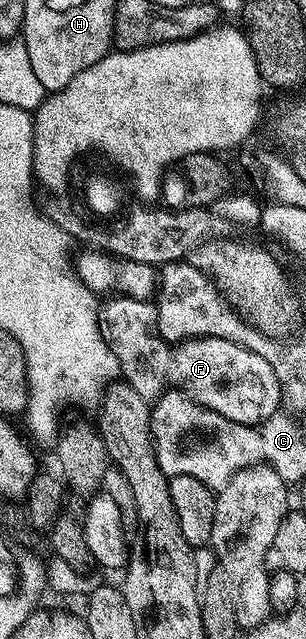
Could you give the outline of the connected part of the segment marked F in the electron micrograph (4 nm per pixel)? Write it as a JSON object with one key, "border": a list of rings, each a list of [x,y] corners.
{"border":[[[111,297],[106,301],[108,303],[104,302],[99,309],[99,336],[107,342],[113,357],[117,357],[122,382],[137,389],[137,393],[141,393],[143,399],[154,401],[169,386],[182,391],[190,399],[195,399],[202,407],[221,413],[227,419],[243,417],[247,411],[245,419],[251,425],[263,423],[278,412],[281,401],[279,375],[273,369],[273,365],[265,361],[265,357],[233,340],[200,337],[186,340],[178,345],[170,345],[153,330],[152,324],[157,319],[154,302],[124,297]]]}

